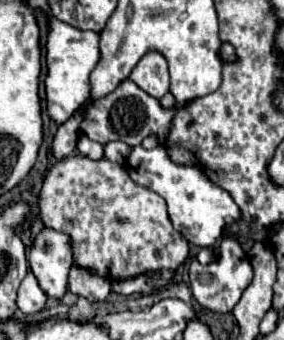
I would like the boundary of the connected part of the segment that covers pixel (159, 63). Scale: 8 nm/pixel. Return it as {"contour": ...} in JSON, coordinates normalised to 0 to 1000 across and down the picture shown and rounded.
{"contour":[[[518,156],[461,209],[454,232],[475,238],[532,285],[567,291],[595,268],[595,215],[581,168],[567,156]]]}

